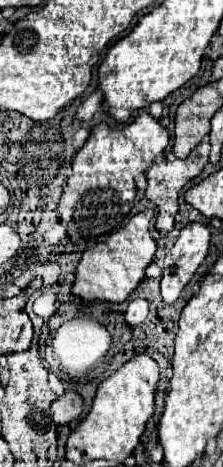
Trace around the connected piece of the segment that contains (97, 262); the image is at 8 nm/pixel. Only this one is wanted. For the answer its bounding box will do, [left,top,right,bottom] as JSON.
[72,208,156,302]

